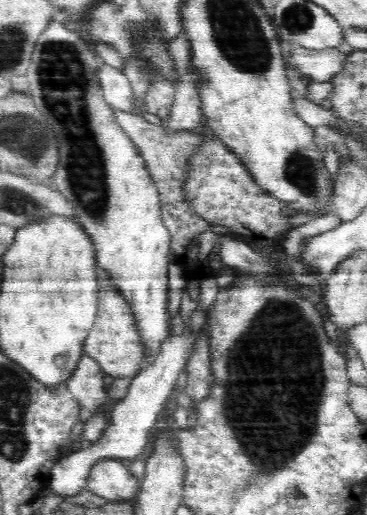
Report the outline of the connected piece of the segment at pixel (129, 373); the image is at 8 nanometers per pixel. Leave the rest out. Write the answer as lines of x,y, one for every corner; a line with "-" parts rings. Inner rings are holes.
118,290
100,292
98,296
98,314
90,338
86,340
85,350
90,354
106,374
115,378
134,378
149,361
149,347
143,339
139,318
132,309
131,302

